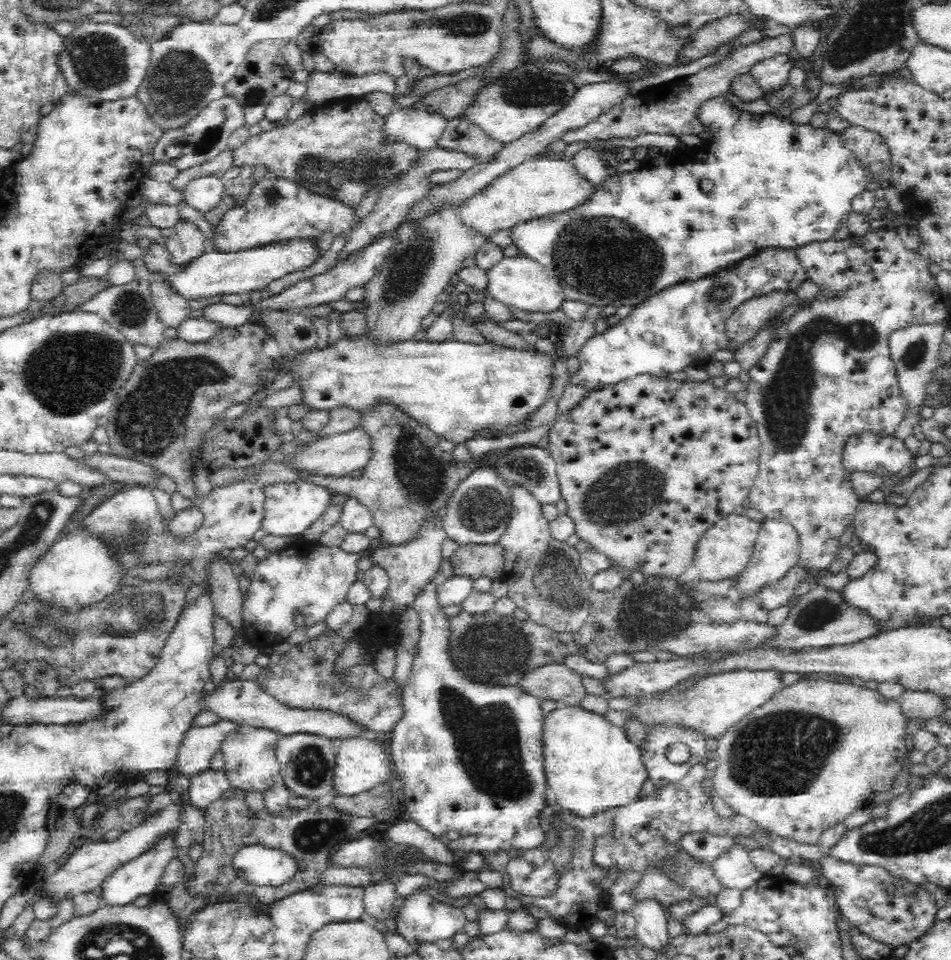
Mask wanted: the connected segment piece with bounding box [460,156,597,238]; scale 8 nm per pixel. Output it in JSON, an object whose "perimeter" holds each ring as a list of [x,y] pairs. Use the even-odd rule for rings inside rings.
{"perimeter":[[[537,156],[498,176],[474,198],[461,202],[460,217],[464,223],[474,227],[487,238],[493,232],[511,227],[520,221],[578,208],[596,194],[596,188],[592,181],[588,181],[578,172],[571,160],[566,161],[560,156],[553,158]]]}

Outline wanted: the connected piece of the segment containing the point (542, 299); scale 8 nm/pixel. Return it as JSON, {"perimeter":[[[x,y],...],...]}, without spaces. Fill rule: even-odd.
{"perimeter":[[[525,256],[504,257],[496,266],[486,270],[488,293],[493,299],[511,308],[524,312],[551,313],[560,310],[565,302],[564,288],[554,278],[545,273],[535,260]]]}

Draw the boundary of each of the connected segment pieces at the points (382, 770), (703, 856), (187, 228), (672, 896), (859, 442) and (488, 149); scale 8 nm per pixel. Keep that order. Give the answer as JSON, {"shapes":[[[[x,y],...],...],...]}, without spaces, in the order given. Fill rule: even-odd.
{"shapes":[[[[362,736],[350,738],[337,747],[335,750],[334,766],[334,790],[333,796],[352,797],[366,792],[382,784],[385,780],[393,776],[393,766],[391,759],[385,752],[385,745],[381,738],[377,736]]],[[[697,833],[686,836],[681,841],[681,846],[690,855],[701,860],[705,865],[713,863],[720,854],[729,852],[737,844],[732,838]]],[[[179,221],[171,228],[165,249],[176,270],[184,270],[192,260],[206,252],[205,237],[198,227],[188,221]]],[[[648,870],[640,881],[638,881],[632,888],[631,899],[634,901],[634,906],[639,903],[654,901],[664,905],[674,905],[678,902],[691,900],[691,894],[687,894],[685,890],[675,886],[659,870]]],[[[867,433],[853,437],[846,443],[842,462],[849,473],[876,471],[882,478],[888,478],[896,476],[914,457],[904,442],[892,436]]],[[[466,117],[449,120],[438,142],[438,147],[467,154],[478,163],[494,160],[504,146]]]]}

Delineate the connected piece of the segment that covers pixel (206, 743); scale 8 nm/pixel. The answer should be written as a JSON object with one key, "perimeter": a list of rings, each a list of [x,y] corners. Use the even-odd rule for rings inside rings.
{"perimeter":[[[220,718],[212,725],[190,727],[175,756],[173,768],[178,777],[192,779],[210,768],[210,759],[221,750],[222,741],[237,725],[234,721]]]}

